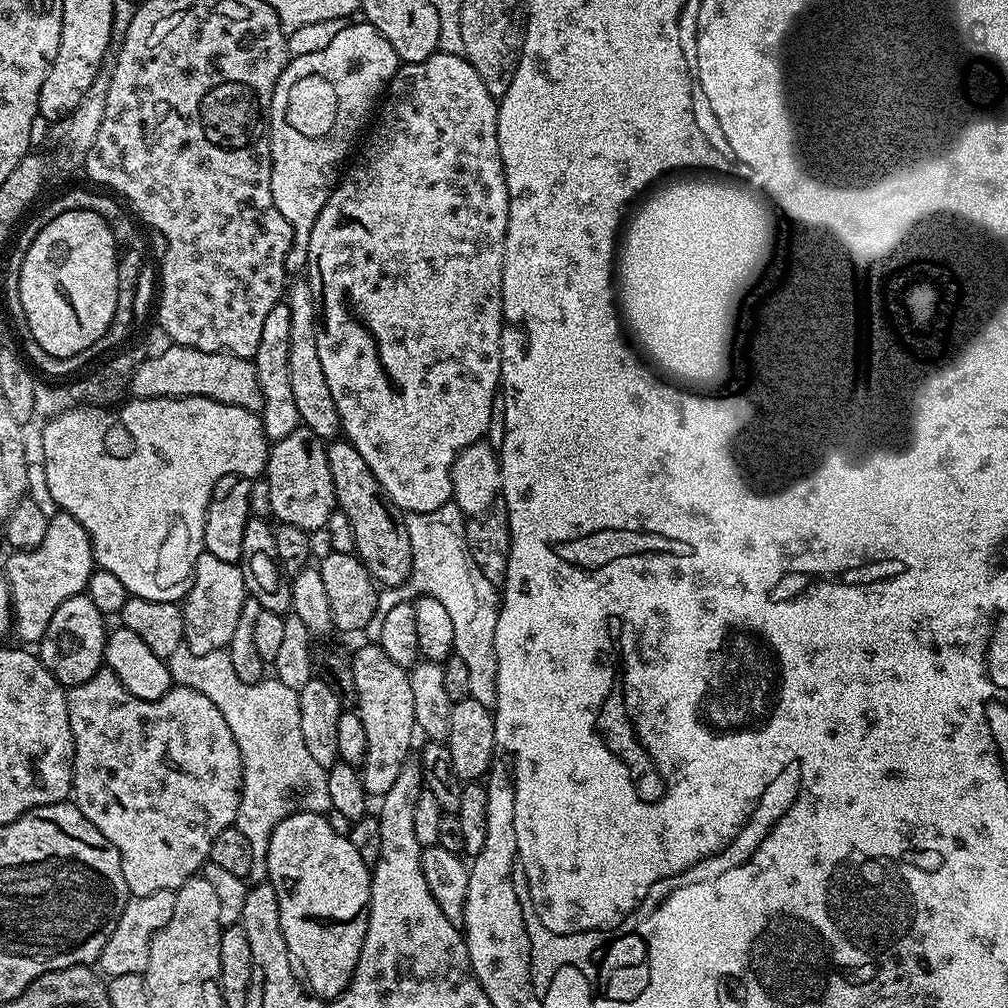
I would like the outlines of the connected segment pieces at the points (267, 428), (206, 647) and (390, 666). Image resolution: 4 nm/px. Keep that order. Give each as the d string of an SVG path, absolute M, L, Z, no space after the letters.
M287 303L276 304L274 310L270 310L270 314L267 315L254 363L264 399L264 434L269 441L275 442L286 438L286 434L301 427L298 406L294 403L294 389L290 387L290 310Z
M204 551L196 563L188 595L182 601L186 647L194 654L210 654L219 648L227 649L230 638L234 638L245 595L239 563L222 562L222 558L214 558L214 554Z
M372 642L365 648L358 649L351 661L354 670L354 682L351 687L356 691L354 708L362 714L362 726L366 726L366 754L359 773L369 797L379 798L386 794L386 790L390 790L390 786L394 786L402 766L410 760L408 751L412 748L412 735L417 735L418 732L414 718L414 690L410 690L409 669L398 666L398 662L390 662L379 643Z

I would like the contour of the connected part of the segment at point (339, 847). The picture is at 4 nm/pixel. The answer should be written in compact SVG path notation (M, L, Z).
M307 810L299 811L293 811L291 814L285 816L283 822L272 832L270 846L268 847L267 883L272 884L278 894L278 910L280 911L280 921L282 922L282 934L286 938L288 955L298 965L299 971L306 981L308 991L313 996L320 997L321 1001L327 1002L339 998L343 992L348 990L348 983L352 981L352 975L360 961L362 946L366 938L366 930L368 929L368 899L372 893L372 873L369 865L364 864L362 858L358 858L358 850L354 850L354 846L349 842L347 835L343 831L335 832L332 829L332 824L327 820L329 818L327 815Z

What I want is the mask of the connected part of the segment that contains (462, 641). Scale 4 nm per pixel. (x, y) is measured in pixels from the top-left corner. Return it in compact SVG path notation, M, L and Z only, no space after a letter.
M449 502L438 506L438 510L407 513L404 516L404 525L406 534L410 534L412 547L411 587L416 587L417 593L438 598L438 602L442 602L442 606L450 613L454 622L454 652L462 658L462 662L466 662L468 696L474 702L482 702L482 706L495 709L498 662L494 650L494 626L498 626L502 596L497 585L492 584L490 578L482 574L482 570L478 570L478 562L474 562L470 554L470 546L466 542L466 515L456 503Z

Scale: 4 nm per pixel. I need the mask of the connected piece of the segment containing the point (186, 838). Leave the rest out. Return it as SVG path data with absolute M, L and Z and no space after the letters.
M101 670L94 674L86 683L67 689L68 717L70 718L70 730L74 734L74 762L72 763L72 790L76 807L82 810L82 814L118 850L122 862L122 874L126 878L126 886L132 896L145 896L154 894L154 890L175 890L203 869L210 857L210 846L222 830L233 827L240 805L240 787L244 781L244 767L238 750L238 742L234 742L234 734L230 734L230 726L226 726L226 718L222 718L222 710L210 702L204 694L198 694L193 688L181 688L173 686L162 698L157 700L143 700L134 698L122 686L122 682L113 672Z

